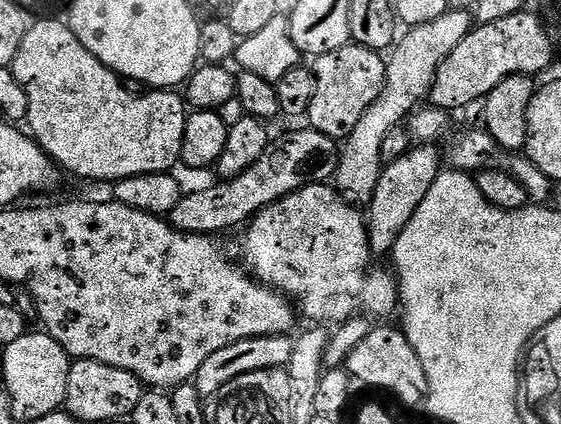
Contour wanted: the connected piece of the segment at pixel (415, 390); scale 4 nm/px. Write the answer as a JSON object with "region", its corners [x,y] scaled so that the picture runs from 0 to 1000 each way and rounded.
{"region":[[[668,769],[661,778],[661,788],[654,788],[654,797],[647,797],[647,807],[640,807],[640,816],[633,816],[633,825],[626,825],[619,851],[619,875],[635,903],[638,896],[640,903],[652,906],[658,915],[681,915],[683,922],[709,934],[722,953],[756,955],[758,934],[765,925],[761,920],[761,882],[754,882],[754,854],[747,854],[747,835],[740,835],[733,807],[725,807],[722,785],[713,771],[679,774],[679,769]]]}

